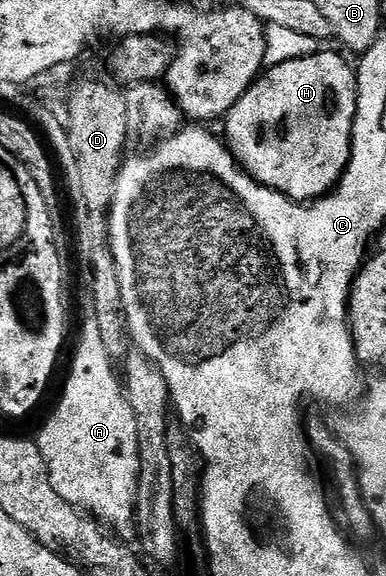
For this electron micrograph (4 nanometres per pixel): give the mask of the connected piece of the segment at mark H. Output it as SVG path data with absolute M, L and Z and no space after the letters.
M321 51L309 57L290 59L286 63L271 66L267 71L261 72L256 82L242 95L242 99L238 99L238 103L234 103L234 107L228 113L228 116L223 118L222 126L224 125L225 134L223 133L223 136L226 138L228 149L232 152L232 158L235 159L236 164L239 165L245 173L249 173L259 185L265 185L274 191L278 191L282 195L286 195L291 201L307 203L309 201L315 201L317 197L327 197L328 194L336 188L336 184L340 182L340 176L344 174L348 160L352 157L352 128L354 127L355 118L356 75L353 66L348 66L336 53Z

